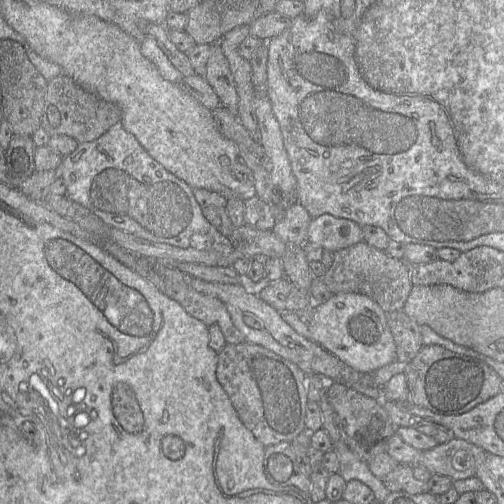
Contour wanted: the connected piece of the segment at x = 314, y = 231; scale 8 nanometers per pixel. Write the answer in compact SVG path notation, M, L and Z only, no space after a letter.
M322 214L312 218L308 227L307 242L320 245L330 252L363 241L362 226L353 220Z

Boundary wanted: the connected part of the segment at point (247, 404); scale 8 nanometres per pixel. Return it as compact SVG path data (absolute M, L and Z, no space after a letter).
M226 343L217 353L216 376L240 420L265 447L291 442L306 429L306 373L291 361L257 344Z

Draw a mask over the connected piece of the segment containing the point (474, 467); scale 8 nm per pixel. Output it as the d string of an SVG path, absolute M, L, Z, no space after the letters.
M459 438L422 451L419 466L433 474L443 475L453 481L475 477L487 452L481 447Z

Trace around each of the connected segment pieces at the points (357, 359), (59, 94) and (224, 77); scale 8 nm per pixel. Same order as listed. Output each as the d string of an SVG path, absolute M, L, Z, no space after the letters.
M339 293L321 305L304 310L302 321L307 324L310 341L313 341L358 372L372 374L375 370L397 359L396 345L387 323L386 312L371 298L359 293Z
M65 74L48 82L41 128L51 137L67 135L79 144L91 142L120 122L121 117L121 109L117 105L86 91Z
M218 43L210 45L211 52L204 78L215 90L221 105L238 116L239 97L228 60Z

